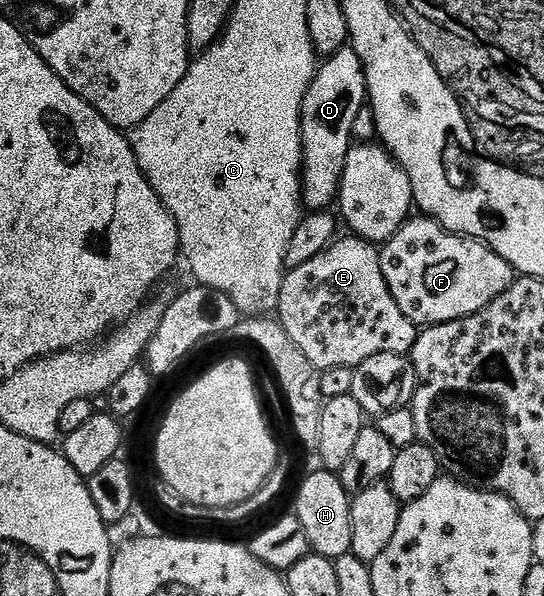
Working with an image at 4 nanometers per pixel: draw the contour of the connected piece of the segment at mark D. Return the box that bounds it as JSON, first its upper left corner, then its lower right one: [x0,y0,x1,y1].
[301,46,366,210]

